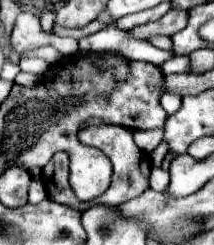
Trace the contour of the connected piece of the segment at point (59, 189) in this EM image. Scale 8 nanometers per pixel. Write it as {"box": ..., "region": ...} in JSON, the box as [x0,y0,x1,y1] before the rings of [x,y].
{"box":[41,151,85,211],"region":[[[59,151],[51,157],[51,161],[43,167],[41,181],[49,193],[49,199],[61,205],[69,205],[77,211],[85,209],[85,203],[77,199],[77,195],[69,185],[69,155],[65,151]]]}

